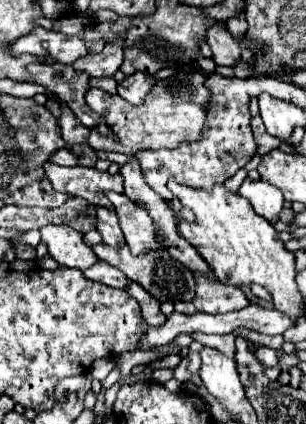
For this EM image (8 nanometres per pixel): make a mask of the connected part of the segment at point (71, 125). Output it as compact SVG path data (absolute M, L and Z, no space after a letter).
M62 104L62 114L58 118L58 126L62 130L62 138L66 140L66 144L84 144L90 136L90 130L84 128L76 118L74 114L70 112L70 108L66 104Z

